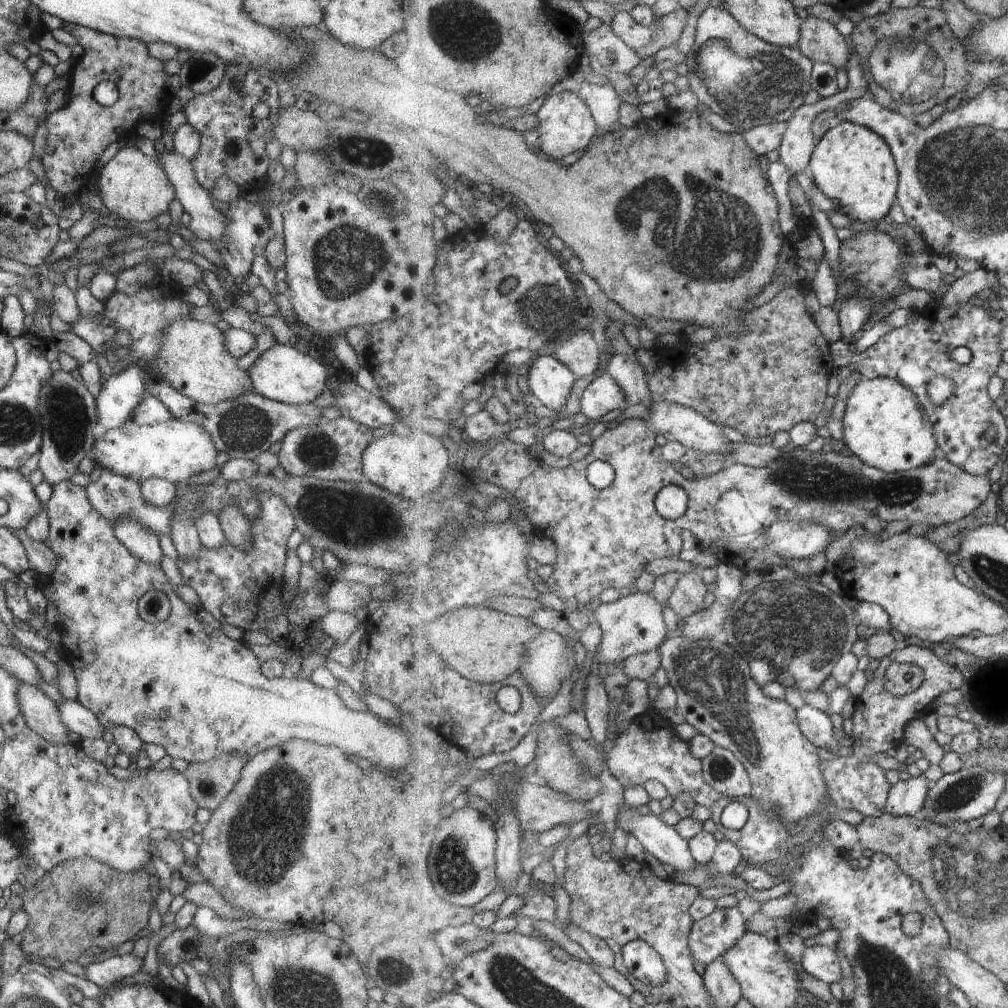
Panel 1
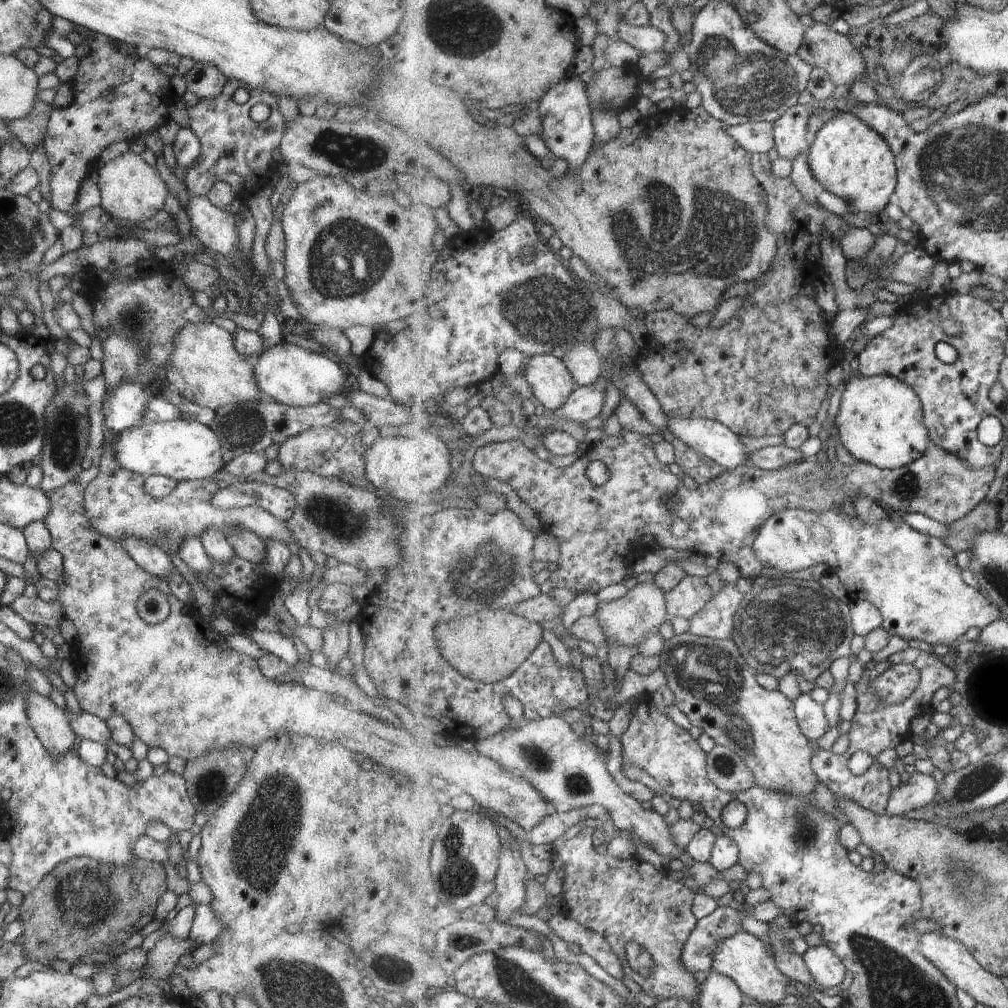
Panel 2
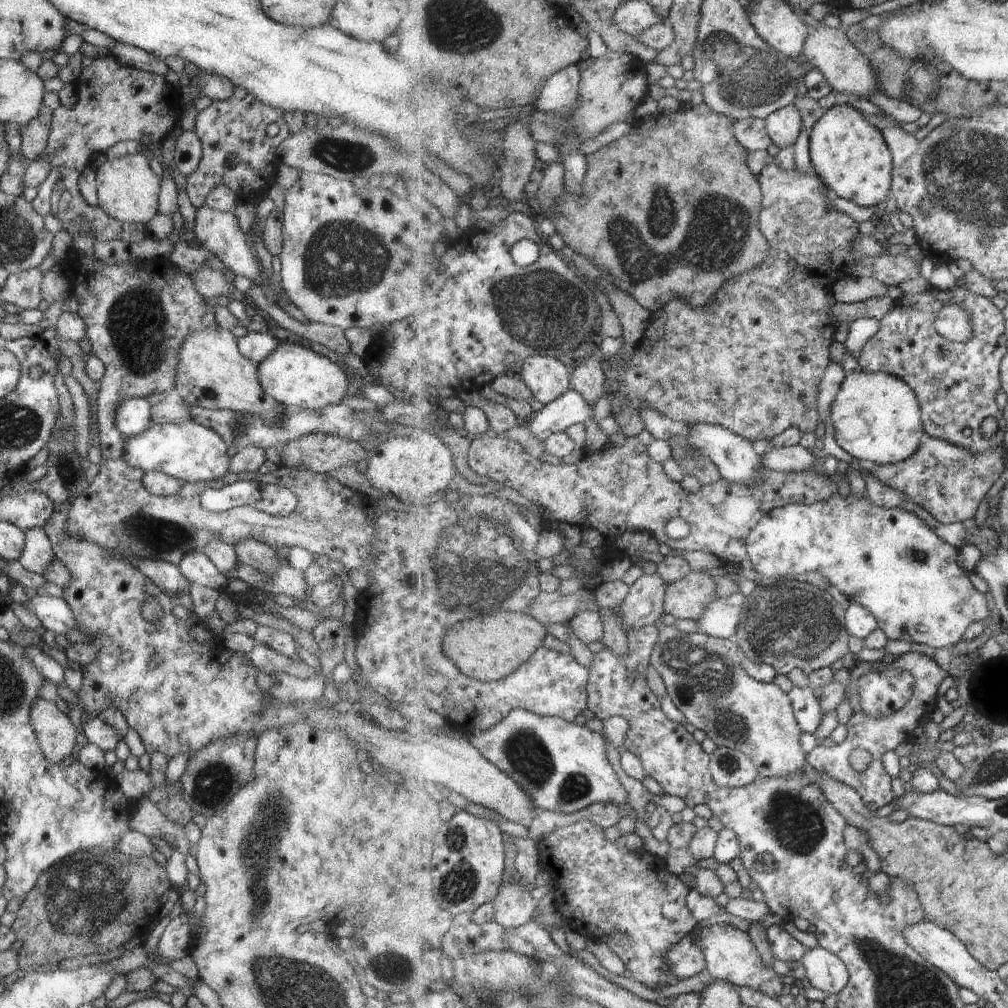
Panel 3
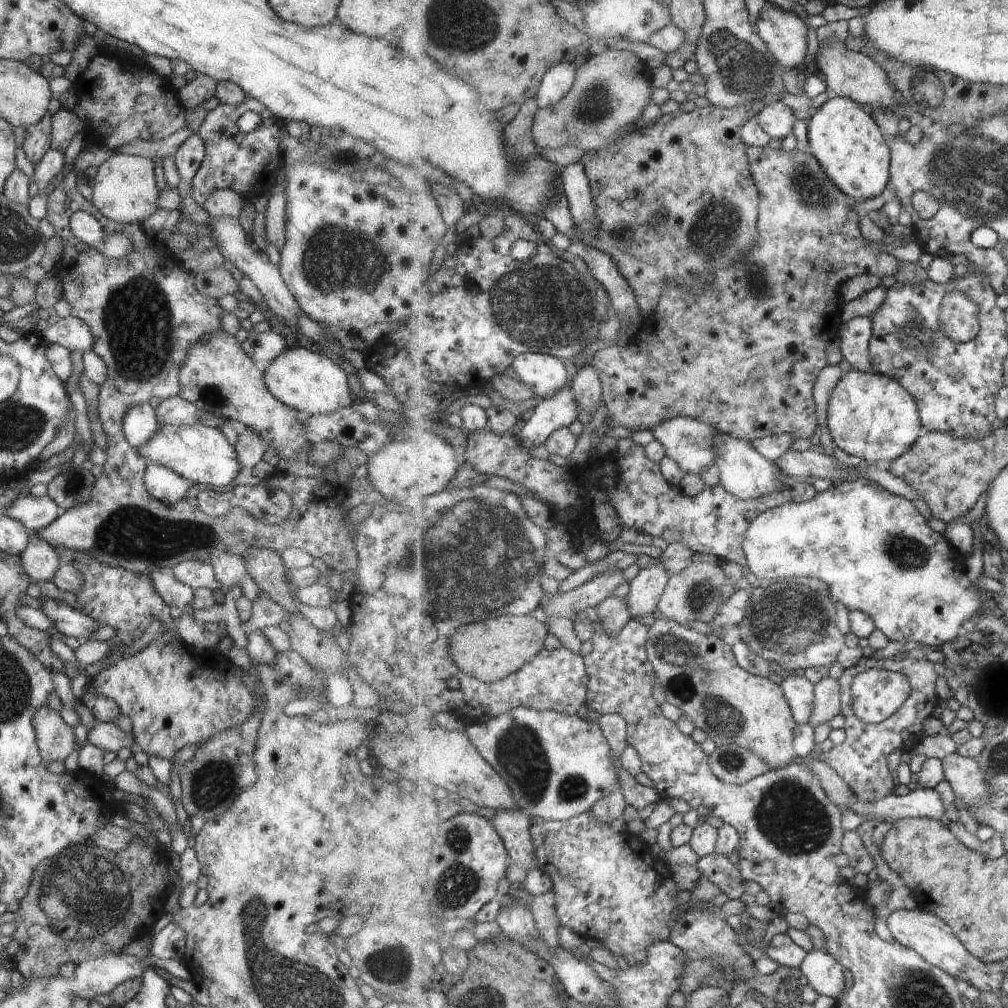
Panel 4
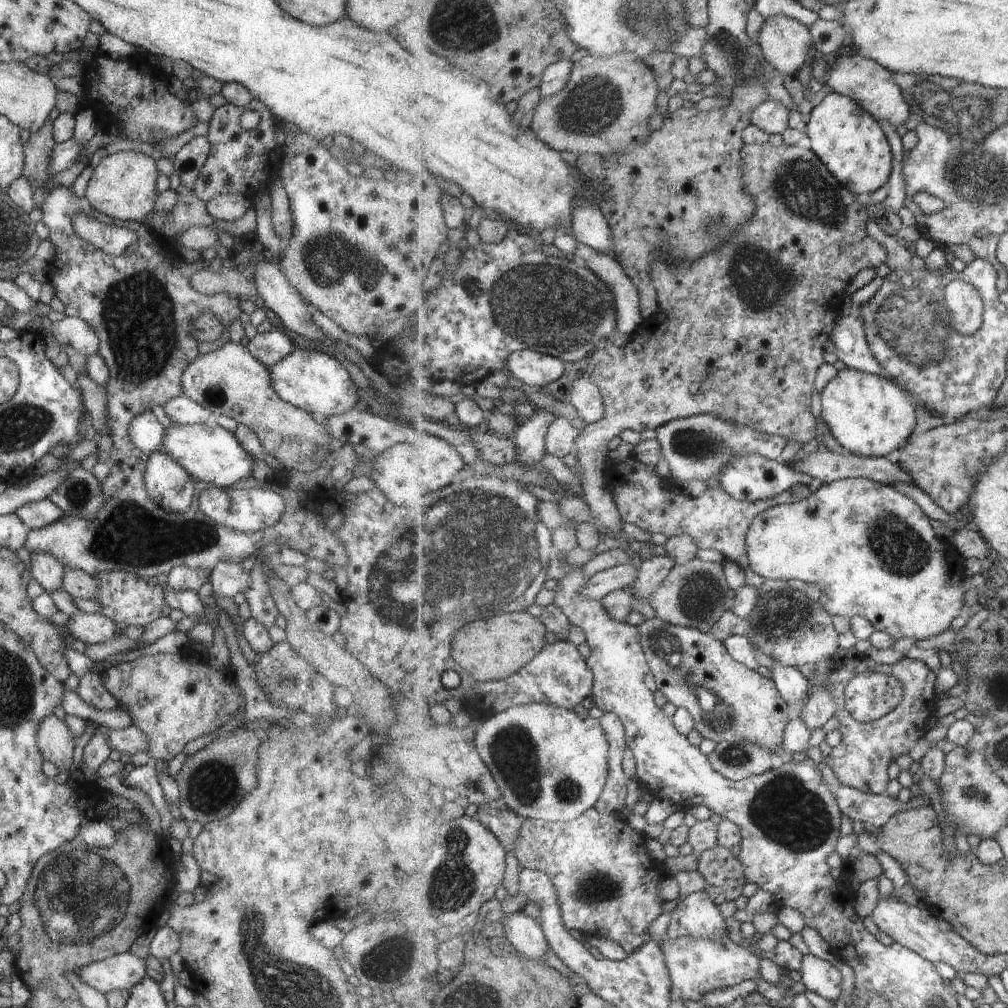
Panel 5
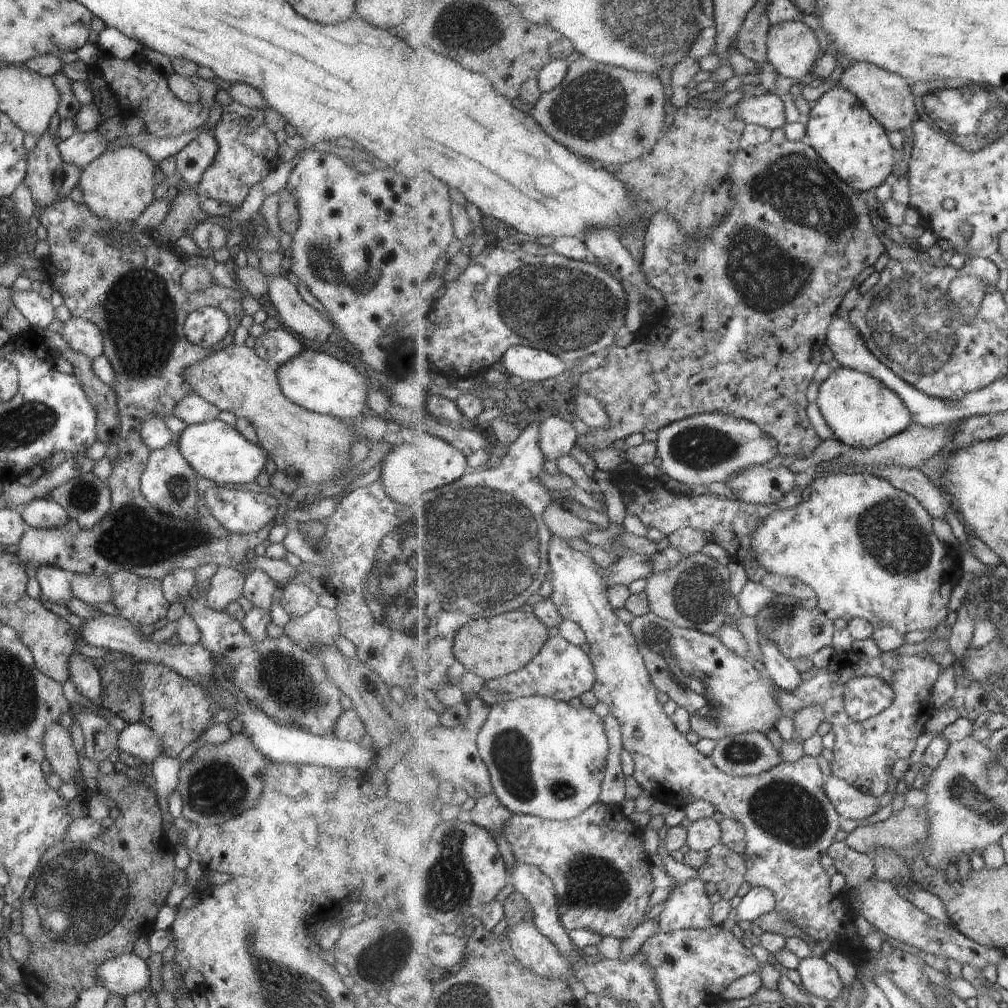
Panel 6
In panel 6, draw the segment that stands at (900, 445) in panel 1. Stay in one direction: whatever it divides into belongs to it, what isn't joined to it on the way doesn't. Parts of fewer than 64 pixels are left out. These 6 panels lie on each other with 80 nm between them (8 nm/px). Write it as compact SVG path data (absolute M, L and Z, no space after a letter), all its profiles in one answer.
M839 367L819 387L816 401L826 424L844 447L870 449L907 431L915 422L905 401L883 381L869 373Z

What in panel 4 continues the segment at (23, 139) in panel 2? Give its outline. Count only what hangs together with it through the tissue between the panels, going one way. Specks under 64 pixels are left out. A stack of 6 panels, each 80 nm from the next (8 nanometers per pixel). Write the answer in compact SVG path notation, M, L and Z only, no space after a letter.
M45 111L45 114L35 124L24 127L22 150L26 159L33 165L37 164L50 148L51 117L49 111Z

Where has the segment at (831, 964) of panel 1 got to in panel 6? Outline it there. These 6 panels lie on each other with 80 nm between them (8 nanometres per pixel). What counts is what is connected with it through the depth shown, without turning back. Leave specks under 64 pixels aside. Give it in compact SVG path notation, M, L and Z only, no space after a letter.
M823 957L801 959L798 973L805 992L809 991L819 998L835 1000L844 992L839 972Z

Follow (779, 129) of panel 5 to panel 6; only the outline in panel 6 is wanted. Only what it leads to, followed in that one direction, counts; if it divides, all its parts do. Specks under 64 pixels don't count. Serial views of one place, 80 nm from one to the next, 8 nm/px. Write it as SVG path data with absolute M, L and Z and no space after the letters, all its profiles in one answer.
M767 92L760 97L743 98L734 107L747 126L759 125L771 131L786 125L785 104L778 95Z

